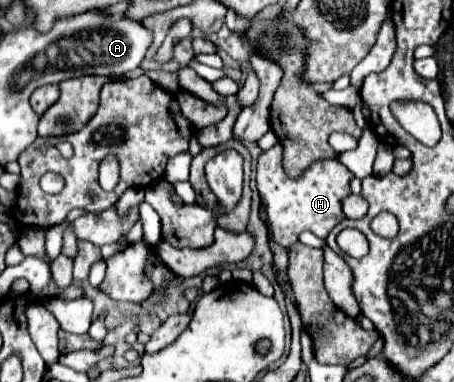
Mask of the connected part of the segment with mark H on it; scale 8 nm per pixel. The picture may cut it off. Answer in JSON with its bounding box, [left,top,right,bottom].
[257,144,353,246]

